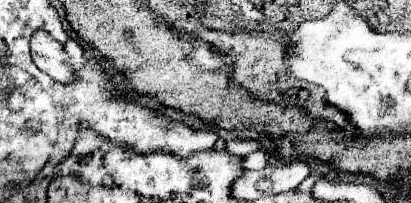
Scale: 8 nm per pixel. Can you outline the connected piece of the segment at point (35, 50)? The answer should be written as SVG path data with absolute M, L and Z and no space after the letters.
M38 29L30 39L30 51L32 61L36 67L44 73L48 73L58 83L70 83L74 81L74 67L70 63L68 53L64 51L64 45L54 41L44 29Z

